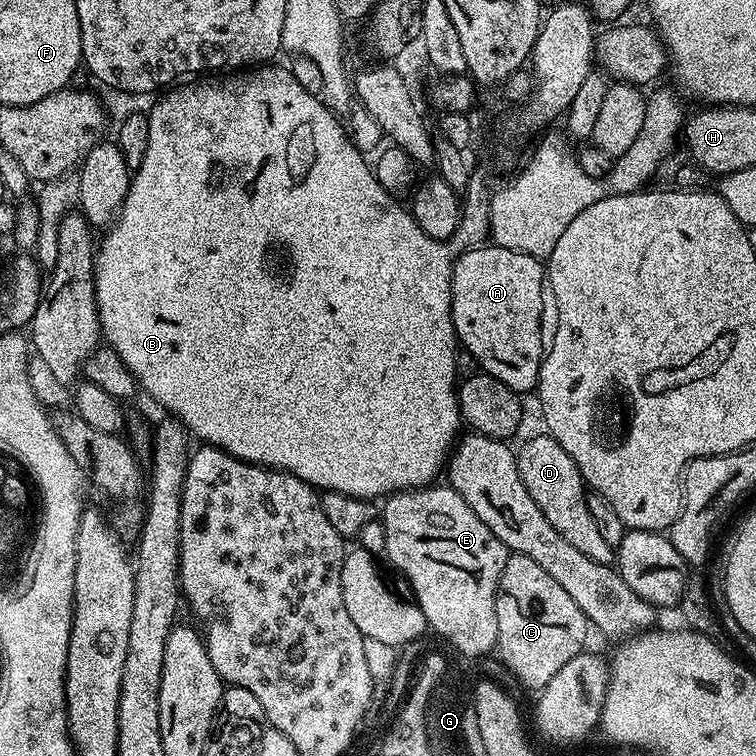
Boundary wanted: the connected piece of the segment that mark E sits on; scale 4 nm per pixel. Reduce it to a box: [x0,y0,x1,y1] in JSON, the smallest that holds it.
[382,486,510,656]

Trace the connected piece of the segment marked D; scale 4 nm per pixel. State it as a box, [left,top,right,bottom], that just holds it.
[516,434,614,564]

